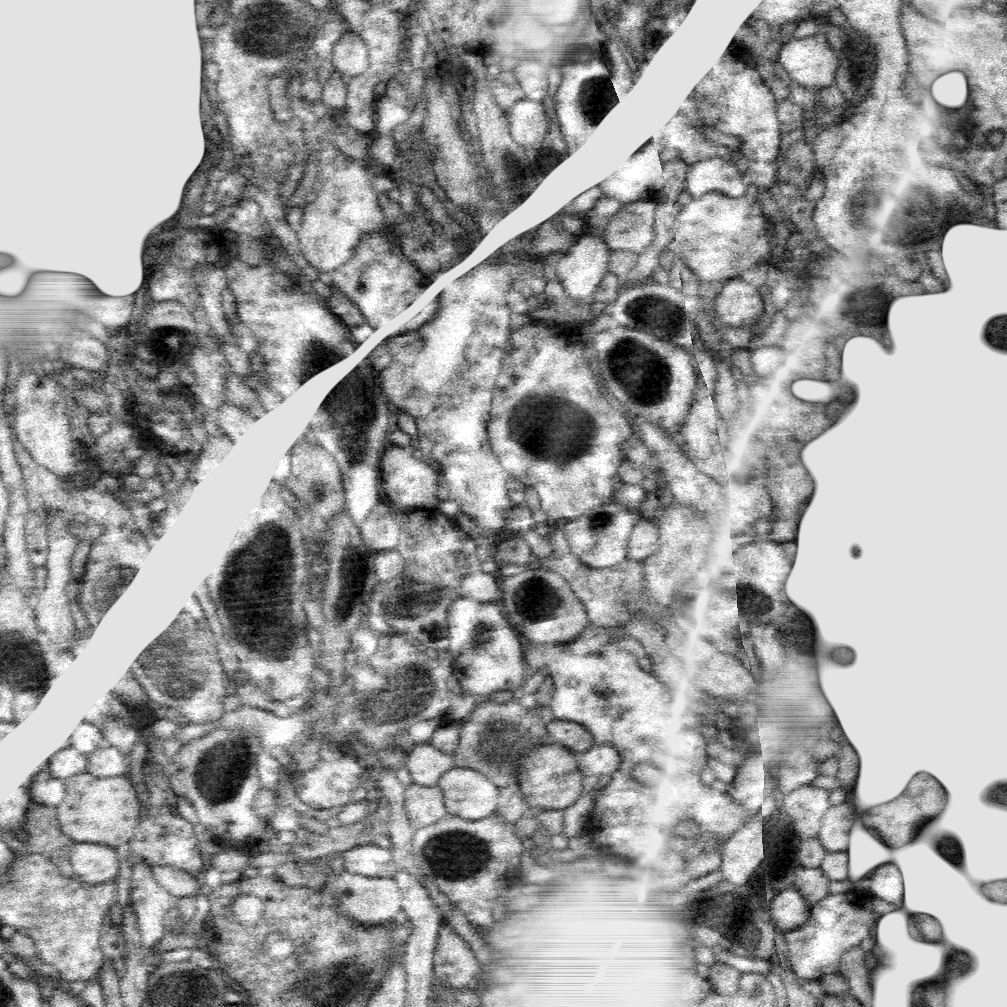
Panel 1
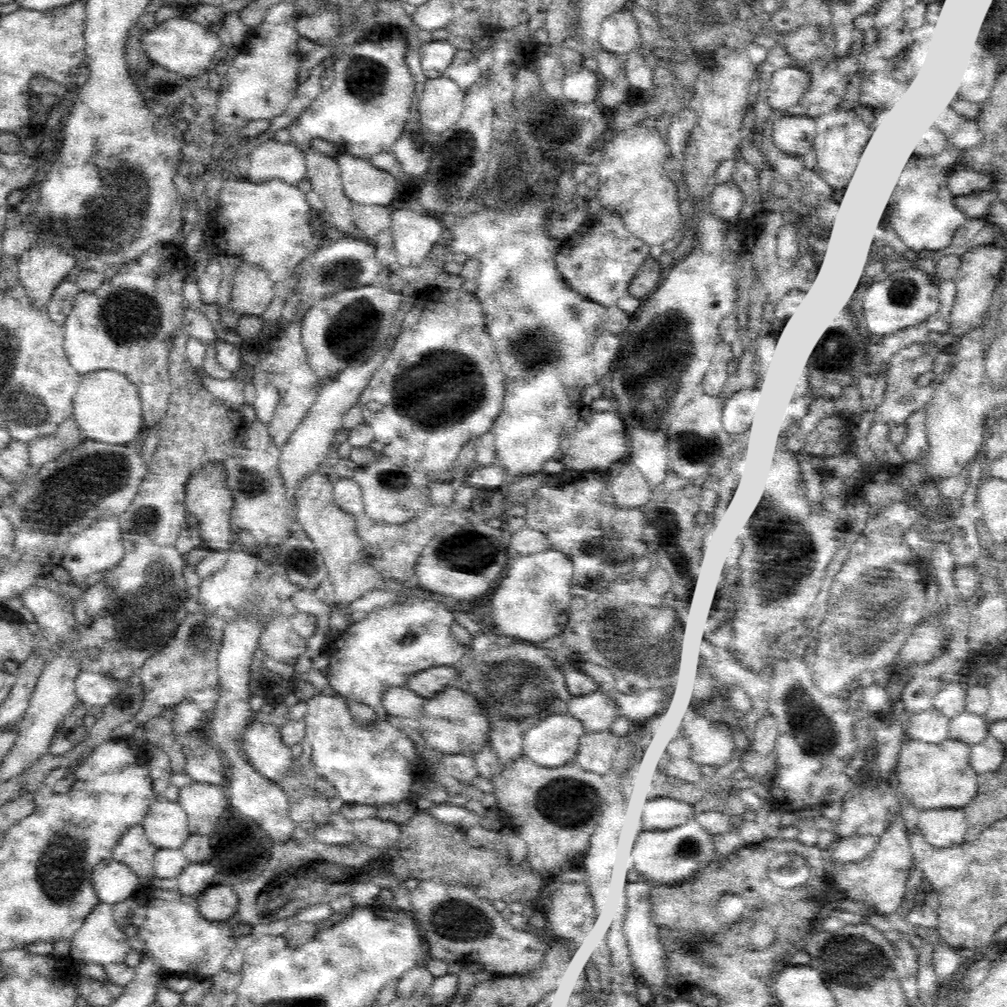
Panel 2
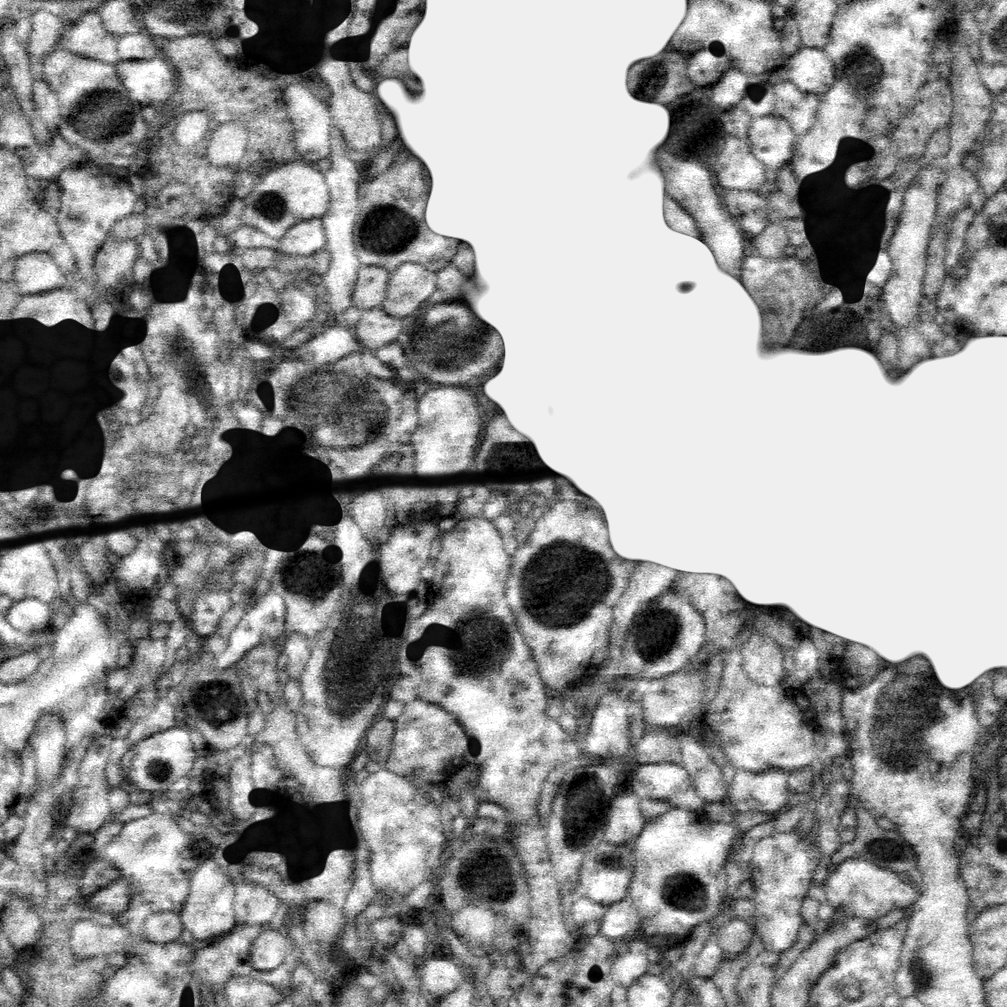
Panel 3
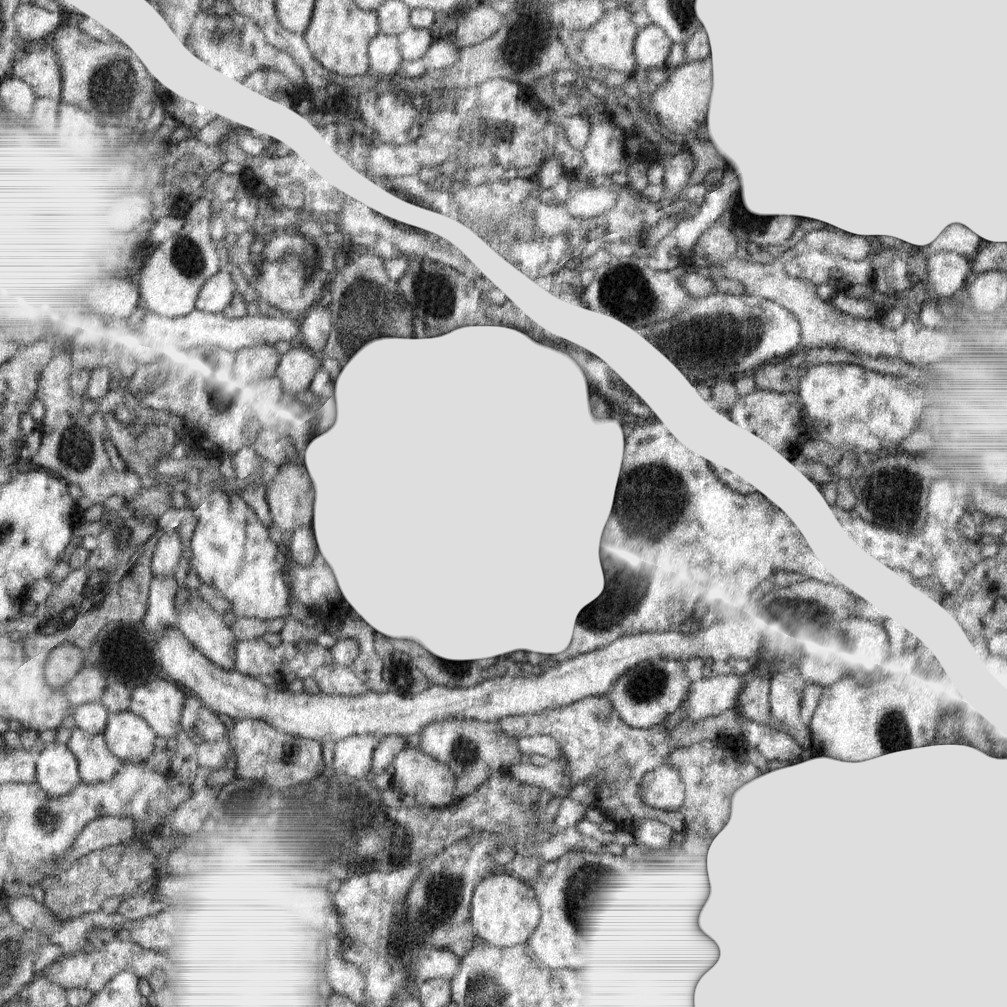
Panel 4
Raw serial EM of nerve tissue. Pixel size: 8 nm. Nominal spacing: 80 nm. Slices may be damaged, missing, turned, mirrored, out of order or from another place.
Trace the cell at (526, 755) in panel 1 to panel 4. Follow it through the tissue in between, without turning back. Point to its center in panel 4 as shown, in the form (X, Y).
(295, 495)

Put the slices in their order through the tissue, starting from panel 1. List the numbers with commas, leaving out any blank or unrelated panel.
1, 2, 3, 4

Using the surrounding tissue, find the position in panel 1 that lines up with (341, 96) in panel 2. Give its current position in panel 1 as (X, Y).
(619, 80)

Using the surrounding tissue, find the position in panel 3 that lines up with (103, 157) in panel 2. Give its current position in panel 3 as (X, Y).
(927, 769)

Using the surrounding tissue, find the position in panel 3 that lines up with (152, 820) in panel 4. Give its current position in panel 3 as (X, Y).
(853, 176)

